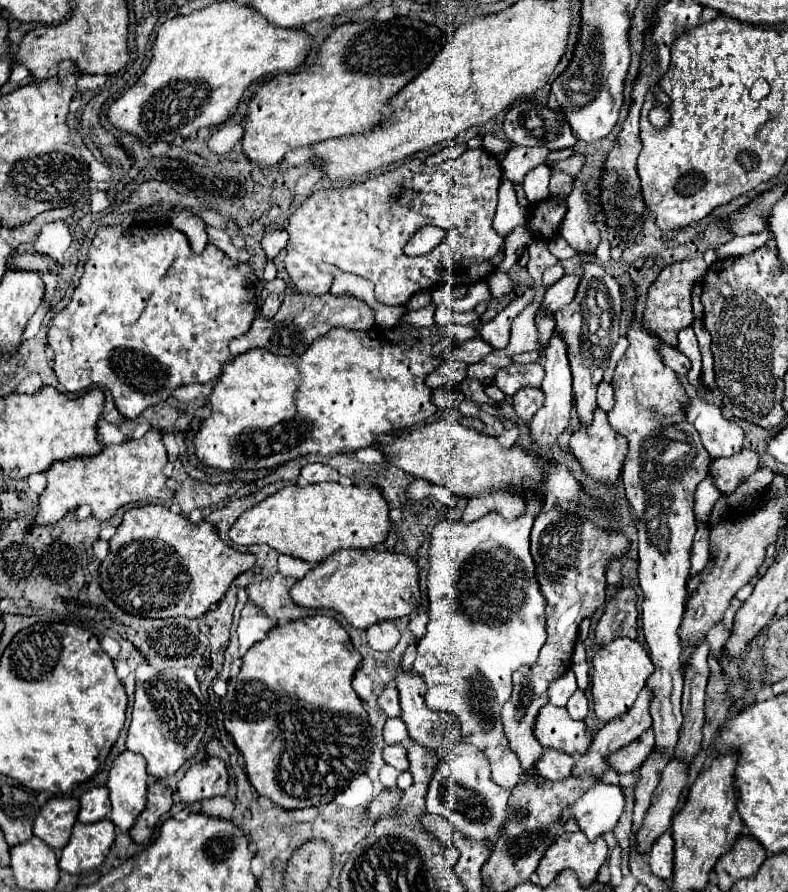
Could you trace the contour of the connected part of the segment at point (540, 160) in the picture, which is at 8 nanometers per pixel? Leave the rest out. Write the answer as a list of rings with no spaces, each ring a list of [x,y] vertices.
[[[525,146],[511,148],[501,162],[503,178],[511,180],[513,184],[521,182],[531,168],[545,164],[547,154],[549,154],[549,150],[545,150],[545,148],[525,148]]]

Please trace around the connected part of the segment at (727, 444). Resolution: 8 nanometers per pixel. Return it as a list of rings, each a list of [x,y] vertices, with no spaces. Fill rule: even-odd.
[[[703,396],[693,398],[693,404],[689,406],[689,422],[693,422],[711,458],[733,456],[741,450],[743,430],[723,418],[719,404]]]

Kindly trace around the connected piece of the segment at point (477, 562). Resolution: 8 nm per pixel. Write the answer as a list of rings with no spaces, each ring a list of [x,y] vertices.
[[[527,488],[523,490],[523,498],[525,498],[525,512],[517,518],[517,520],[507,520],[497,512],[487,512],[483,518],[473,520],[473,522],[465,522],[465,520],[441,520],[435,524],[433,532],[431,532],[431,548],[429,548],[429,558],[431,558],[431,568],[429,568],[429,582],[427,582],[427,596],[429,596],[429,624],[427,624],[427,634],[425,638],[419,640],[417,644],[417,660],[413,666],[413,672],[419,674],[425,680],[427,686],[427,706],[435,712],[449,712],[455,714],[459,724],[461,724],[461,742],[465,744],[473,744],[477,746],[489,760],[491,764],[491,780],[501,786],[503,790],[513,790],[519,784],[525,782],[535,782],[537,786],[545,784],[547,778],[543,778],[539,772],[529,772],[523,770],[519,764],[517,754],[513,754],[513,750],[507,748],[507,738],[503,734],[503,722],[501,722],[501,706],[507,702],[509,694],[511,694],[511,676],[513,672],[523,666],[523,664],[533,664],[537,660],[537,654],[545,642],[545,598],[541,598],[541,592],[537,590],[537,578],[535,578],[535,566],[533,566],[533,558],[529,554],[529,534],[533,528],[533,520],[535,516],[543,510],[545,506],[545,494],[541,490],[533,490]]]

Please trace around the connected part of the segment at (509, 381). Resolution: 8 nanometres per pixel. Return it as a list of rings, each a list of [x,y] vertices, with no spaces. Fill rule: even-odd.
[[[509,364],[507,368],[499,370],[499,374],[495,376],[495,386],[505,396],[511,398],[521,388],[527,388],[527,386],[539,388],[543,382],[543,376],[545,376],[545,370],[541,364]]]

